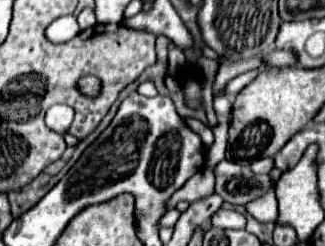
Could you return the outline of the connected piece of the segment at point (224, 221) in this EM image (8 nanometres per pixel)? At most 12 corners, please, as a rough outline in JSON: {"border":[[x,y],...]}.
{"border":[[237,209],[213,215],[219,229],[245,229],[247,219]]}

